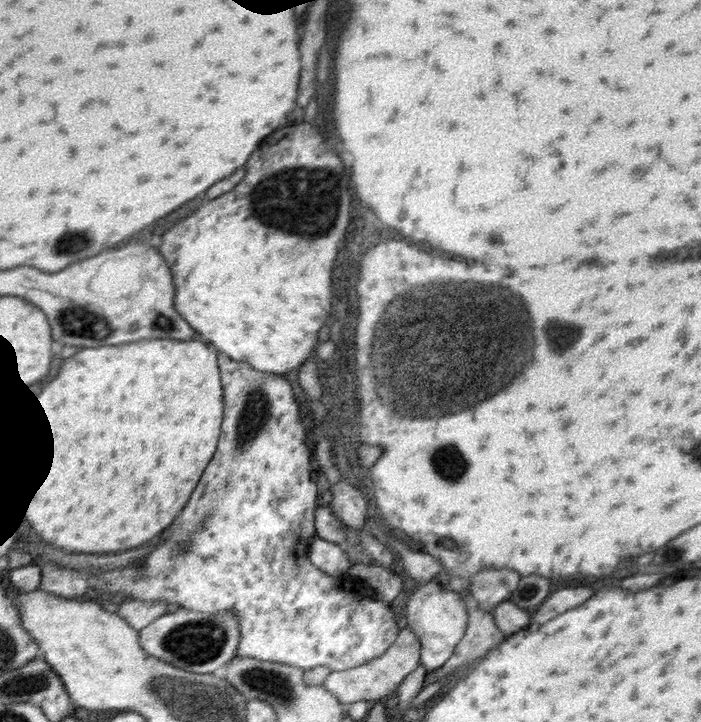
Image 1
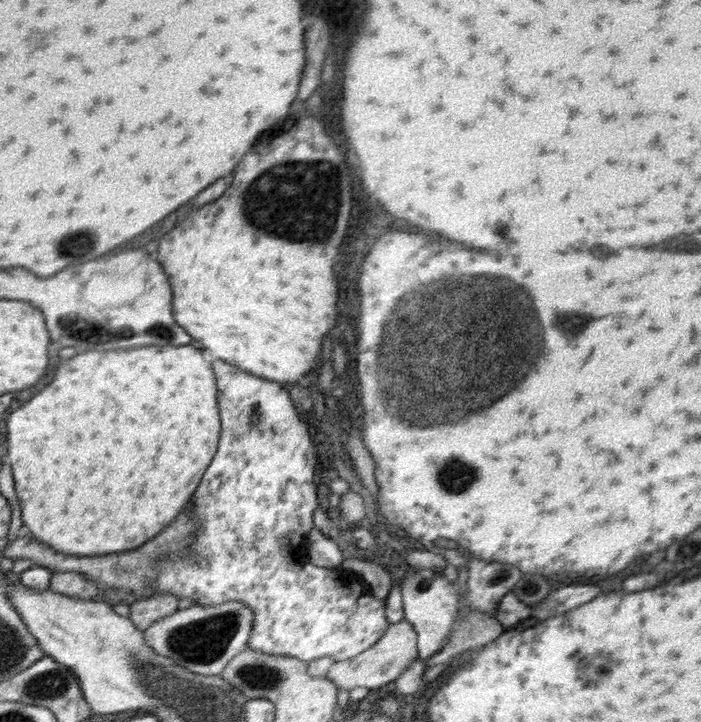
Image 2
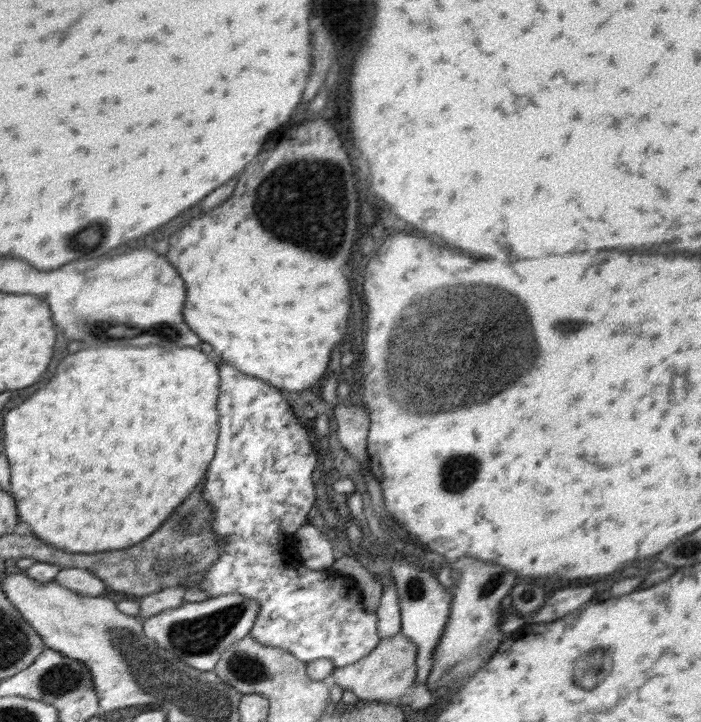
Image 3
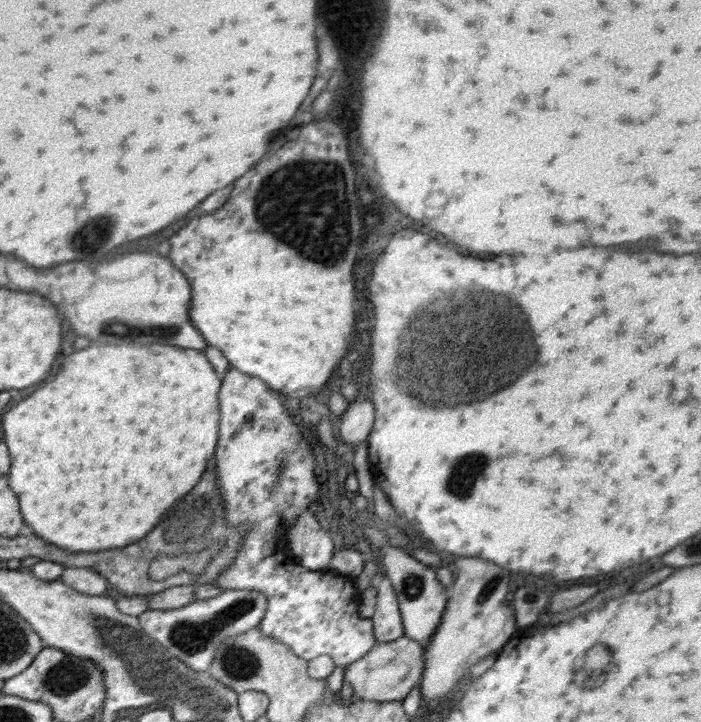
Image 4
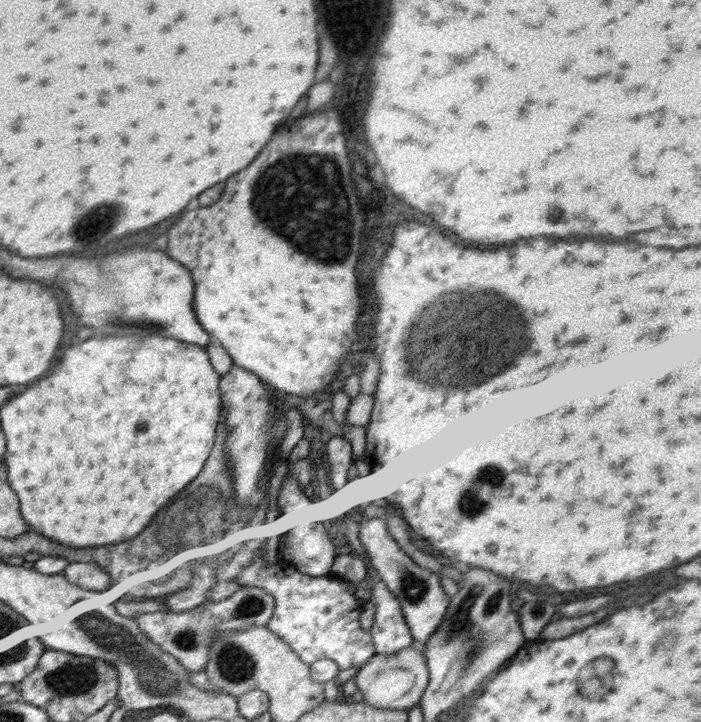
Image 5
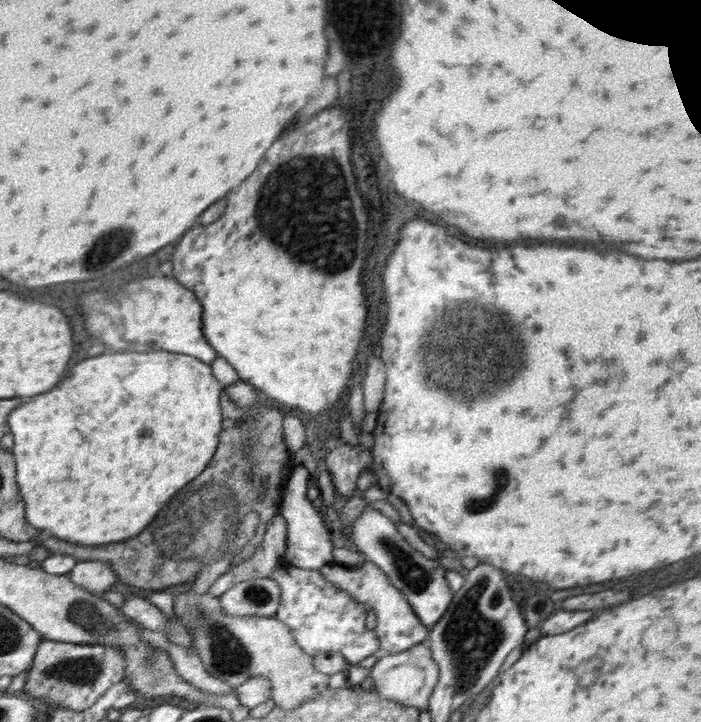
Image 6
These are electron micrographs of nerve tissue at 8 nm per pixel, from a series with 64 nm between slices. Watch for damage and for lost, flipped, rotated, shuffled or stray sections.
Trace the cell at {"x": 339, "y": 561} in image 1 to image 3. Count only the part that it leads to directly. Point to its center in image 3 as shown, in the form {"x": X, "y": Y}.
{"x": 316, "y": 550}

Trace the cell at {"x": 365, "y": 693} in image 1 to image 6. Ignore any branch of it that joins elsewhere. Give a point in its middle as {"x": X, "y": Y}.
{"x": 409, "y": 678}

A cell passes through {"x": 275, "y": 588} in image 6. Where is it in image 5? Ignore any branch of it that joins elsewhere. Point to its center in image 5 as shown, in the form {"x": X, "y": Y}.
{"x": 188, "y": 636}

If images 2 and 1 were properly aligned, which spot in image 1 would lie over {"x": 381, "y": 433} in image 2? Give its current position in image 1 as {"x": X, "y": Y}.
{"x": 381, "y": 421}

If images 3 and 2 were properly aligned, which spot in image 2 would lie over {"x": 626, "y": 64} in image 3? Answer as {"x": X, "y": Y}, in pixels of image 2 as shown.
{"x": 630, "y": 58}

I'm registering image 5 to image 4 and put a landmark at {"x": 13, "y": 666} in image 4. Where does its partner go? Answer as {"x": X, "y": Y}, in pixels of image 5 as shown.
{"x": 15, "y": 670}

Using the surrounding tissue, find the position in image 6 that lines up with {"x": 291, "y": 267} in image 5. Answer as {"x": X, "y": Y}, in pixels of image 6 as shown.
{"x": 292, "y": 276}

